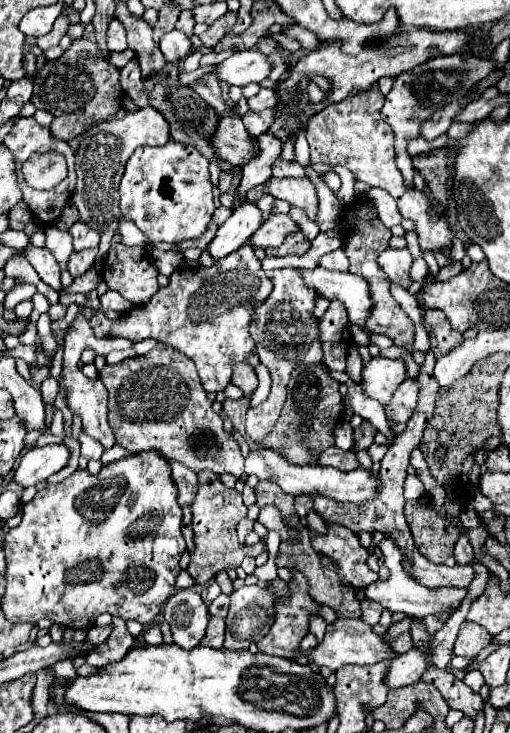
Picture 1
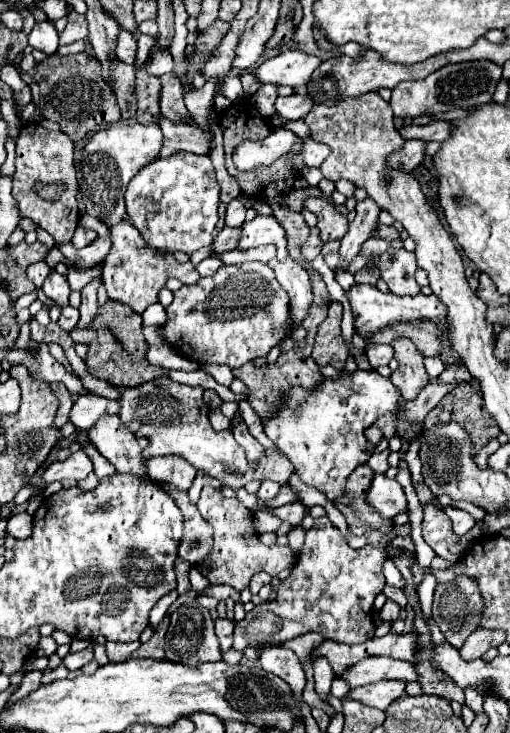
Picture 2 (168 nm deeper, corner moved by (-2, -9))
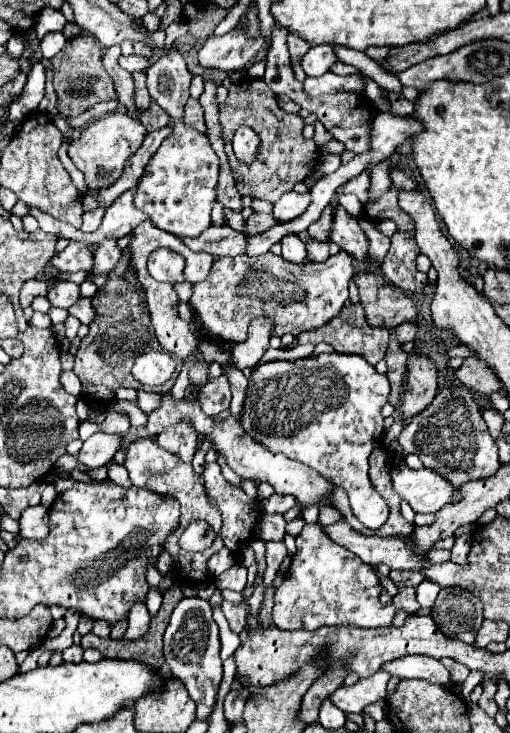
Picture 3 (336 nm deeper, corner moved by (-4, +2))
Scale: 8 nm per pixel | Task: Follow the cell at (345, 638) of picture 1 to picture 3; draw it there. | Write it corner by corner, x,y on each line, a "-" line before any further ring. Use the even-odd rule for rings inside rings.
403,656
399,660
393,660
391,664
385,664
383,670
399,678
423,678
441,686
453,684
449,678
449,670
431,656

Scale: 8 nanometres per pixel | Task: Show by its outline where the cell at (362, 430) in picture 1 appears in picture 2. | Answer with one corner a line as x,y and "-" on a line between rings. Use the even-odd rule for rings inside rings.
383,415
375,421
375,427
381,429
383,433
383,439
391,439
395,435
395,427
397,427
397,421
393,415

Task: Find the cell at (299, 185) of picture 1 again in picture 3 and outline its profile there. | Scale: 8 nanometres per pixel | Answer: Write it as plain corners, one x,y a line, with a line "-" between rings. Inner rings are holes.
337,206
335,222
331,228
331,242
335,242
341,250
351,254
359,262
365,262
369,256
369,240
361,230
359,220
349,216
341,206

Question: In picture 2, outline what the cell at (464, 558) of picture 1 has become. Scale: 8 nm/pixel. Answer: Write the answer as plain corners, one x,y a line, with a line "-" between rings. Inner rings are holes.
459,575
449,583
435,587
433,621
445,633
453,647
461,647
469,633
479,627
481,595
473,577

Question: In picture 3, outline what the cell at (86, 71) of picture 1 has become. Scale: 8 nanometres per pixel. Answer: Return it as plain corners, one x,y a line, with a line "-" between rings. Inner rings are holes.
81,34
77,38
67,40
63,52
59,52
53,62
53,86
57,92
57,110
63,116
79,116
87,108
95,106
103,100
115,100
117,92
111,76
103,68
103,46
89,34

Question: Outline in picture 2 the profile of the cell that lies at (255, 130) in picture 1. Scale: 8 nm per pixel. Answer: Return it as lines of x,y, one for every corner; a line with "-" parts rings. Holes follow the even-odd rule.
290,120
288,121
283,128
288,129
296,133
300,138
303,137
312,137
310,129
307,127
303,120

